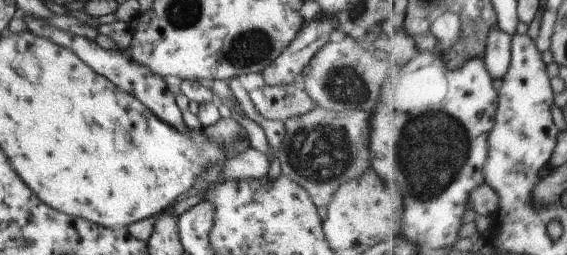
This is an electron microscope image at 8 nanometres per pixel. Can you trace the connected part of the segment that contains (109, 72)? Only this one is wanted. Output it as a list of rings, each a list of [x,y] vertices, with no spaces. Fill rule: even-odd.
[[[28,17],[28,27],[30,27],[32,33],[42,35],[42,37],[54,41],[56,45],[60,45],[60,47],[70,49],[72,53],[76,53],[76,55],[80,57],[86,65],[89,65],[96,71],[96,73],[106,77],[106,79],[111,81],[120,91],[124,91],[124,93],[136,97],[142,105],[148,107],[148,109],[150,109],[156,117],[162,119],[164,123],[168,123],[168,125],[171,125],[174,129],[178,129],[178,131],[188,129],[182,119],[182,111],[176,104],[174,96],[168,90],[163,77],[152,73],[148,67],[140,65],[140,61],[134,61],[127,53],[127,50],[102,49],[93,39],[88,39],[88,37],[82,37],[81,35],[70,35],[70,33],[64,33],[64,31],[60,31],[60,29],[52,29],[50,25],[46,27],[44,21],[34,19],[34,17],[32,17],[32,19]]]

